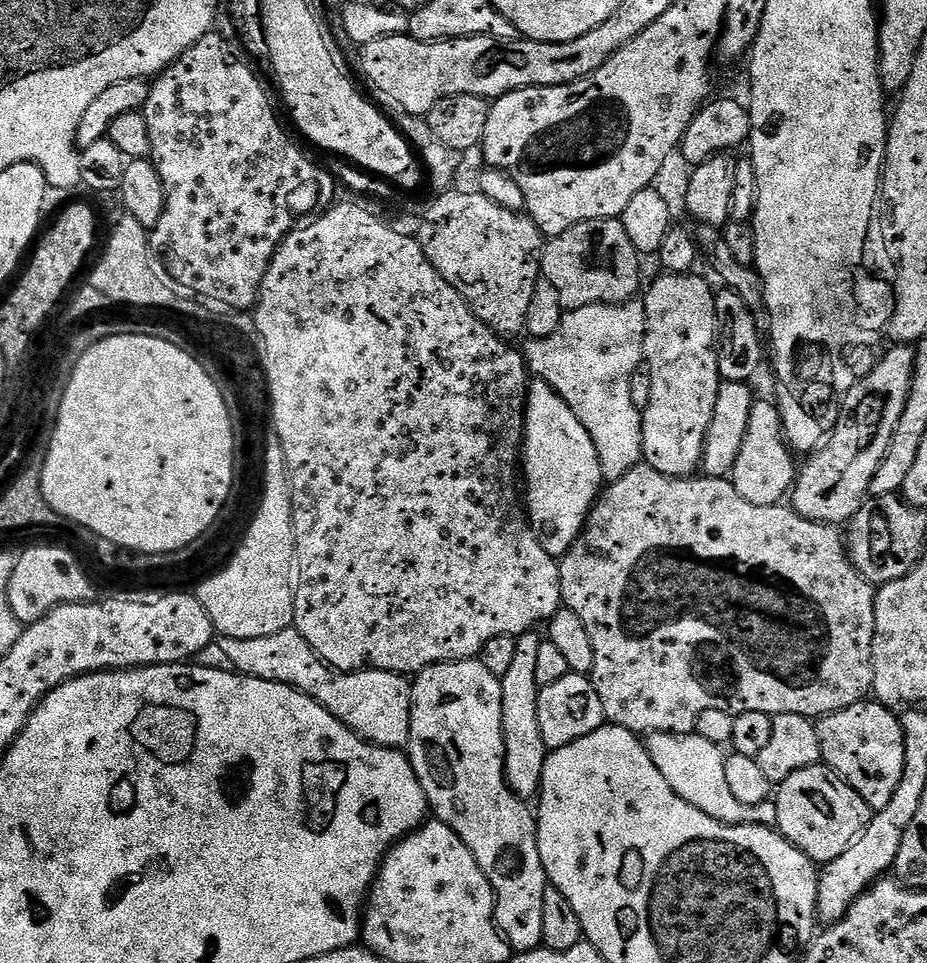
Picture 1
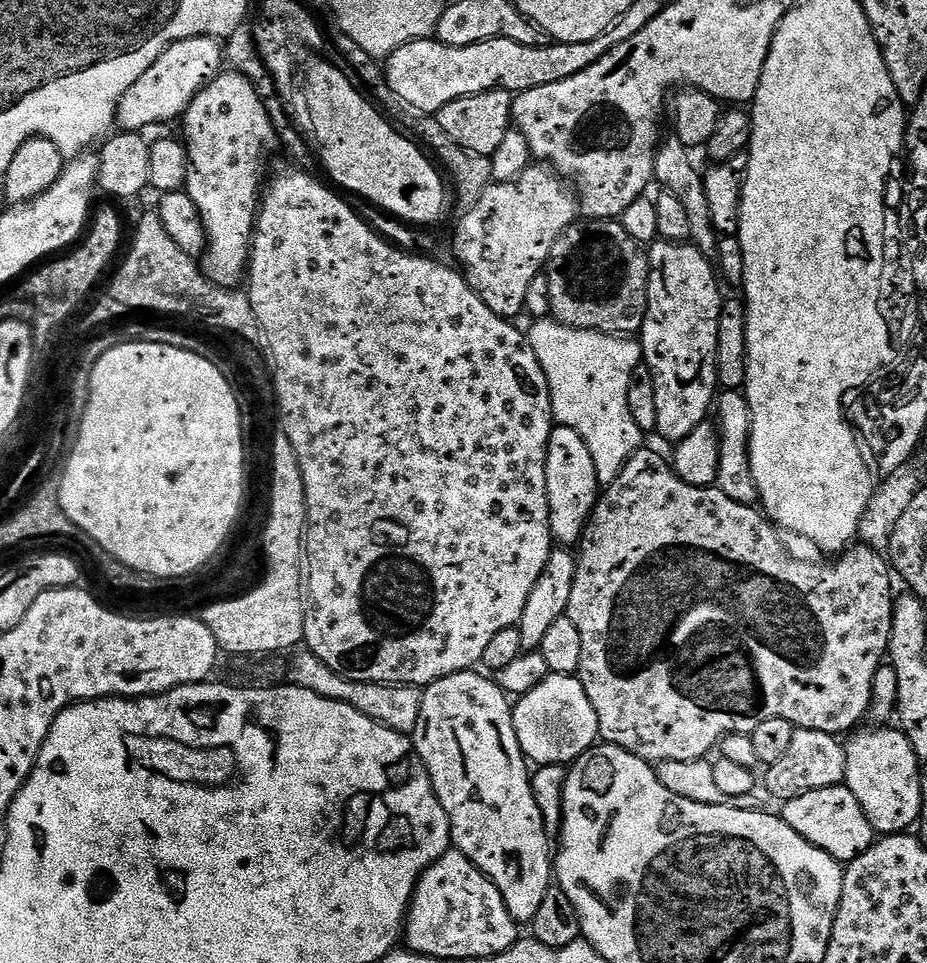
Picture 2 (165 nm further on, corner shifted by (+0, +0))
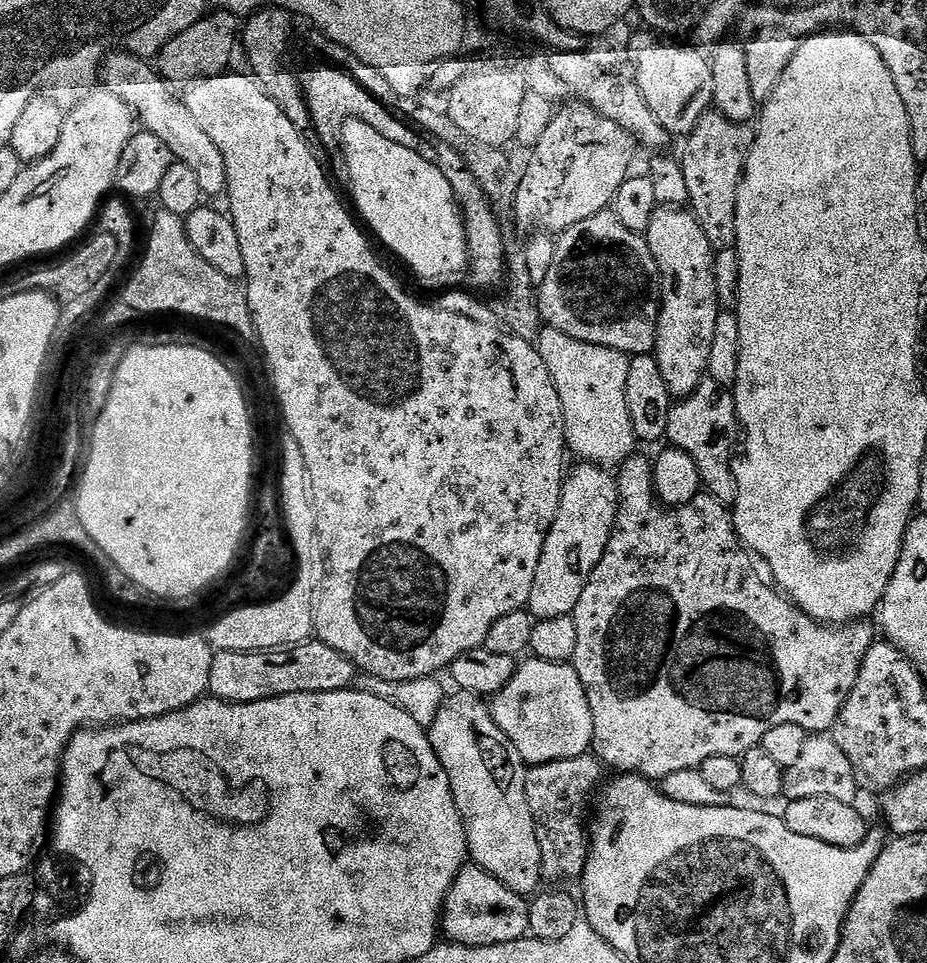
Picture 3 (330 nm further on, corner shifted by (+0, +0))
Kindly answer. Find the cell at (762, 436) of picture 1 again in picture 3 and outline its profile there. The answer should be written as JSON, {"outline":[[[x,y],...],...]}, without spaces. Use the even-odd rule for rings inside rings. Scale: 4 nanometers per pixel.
{"outline":[[[707,378],[701,380],[694,394],[673,403],[666,440],[671,447],[694,458],[694,466],[698,466],[700,483],[707,495],[718,498],[723,504],[735,505],[736,479],[732,473],[732,447],[738,444],[738,421],[736,397],[732,388],[723,388],[718,382]]]}

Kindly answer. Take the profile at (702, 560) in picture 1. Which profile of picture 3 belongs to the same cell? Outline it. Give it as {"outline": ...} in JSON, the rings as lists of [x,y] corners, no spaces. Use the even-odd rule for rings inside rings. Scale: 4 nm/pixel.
{"outline":[[[633,454],[619,465],[616,485],[620,491],[620,505],[608,543],[608,553],[602,558],[602,562],[598,562],[594,574],[590,574],[590,582],[586,582],[582,598],[578,598],[578,606],[574,606],[571,614],[574,627],[578,630],[578,647],[575,648],[570,663],[576,669],[590,702],[590,714],[594,722],[591,751],[596,759],[601,765],[608,767],[609,764],[610,767],[617,768],[617,773],[635,774],[653,782],[663,782],[667,776],[678,770],[699,769],[700,764],[706,762],[706,758],[743,757],[750,749],[759,748],[762,738],[766,738],[766,734],[770,734],[774,726],[793,724],[802,726],[802,730],[810,734],[827,733],[836,724],[850,690],[854,690],[858,670],[874,642],[871,626],[868,622],[829,626],[810,618],[787,595],[781,594],[767,579],[764,581],[760,577],[759,570],[752,565],[753,557],[743,547],[738,546],[729,505],[713,496],[701,494],[681,508],[665,510],[654,499],[652,464],[640,455]]]}

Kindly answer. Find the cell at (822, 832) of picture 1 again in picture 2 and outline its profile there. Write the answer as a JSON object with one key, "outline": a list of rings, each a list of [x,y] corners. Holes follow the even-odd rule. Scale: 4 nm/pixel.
{"outline":[[[847,786],[810,790],[798,798],[787,801],[783,808],[782,819],[790,826],[790,830],[794,830],[802,838],[806,838],[806,842],[841,862],[858,858],[874,843],[870,822],[862,806],[858,806],[858,798],[854,798],[854,794]]]}

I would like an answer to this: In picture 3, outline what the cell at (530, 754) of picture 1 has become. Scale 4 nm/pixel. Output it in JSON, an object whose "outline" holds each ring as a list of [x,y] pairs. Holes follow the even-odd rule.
{"outline":[[[587,462],[567,473],[564,489],[560,491],[558,514],[546,534],[546,542],[542,546],[542,558],[538,562],[538,574],[534,574],[534,586],[530,590],[530,598],[526,605],[537,620],[571,616],[574,606],[578,606],[578,598],[582,598],[582,590],[586,582],[590,582],[590,574],[602,562],[608,553],[608,543],[612,537],[612,528],[616,524],[616,511],[620,505],[620,491],[616,485],[616,476],[609,469],[601,468],[599,464]]]}

